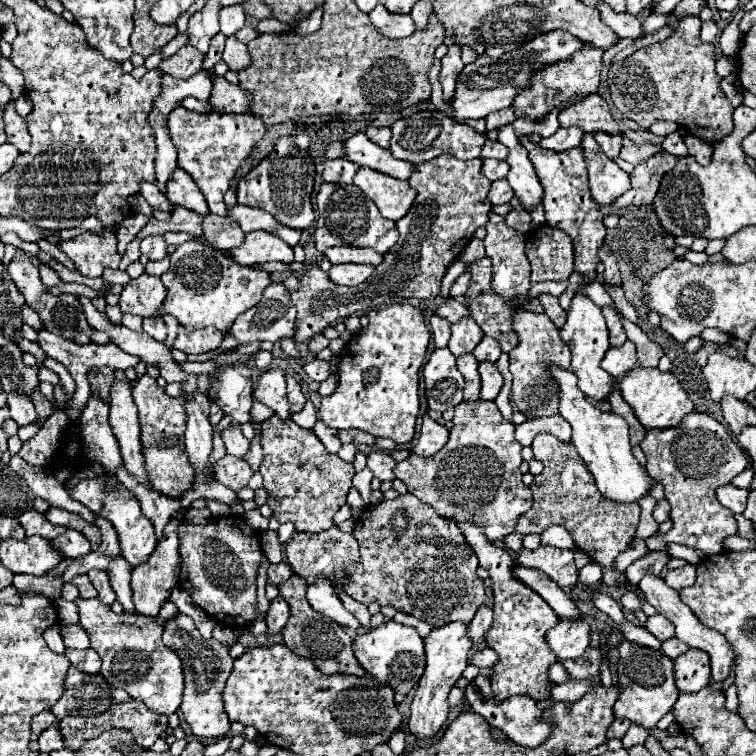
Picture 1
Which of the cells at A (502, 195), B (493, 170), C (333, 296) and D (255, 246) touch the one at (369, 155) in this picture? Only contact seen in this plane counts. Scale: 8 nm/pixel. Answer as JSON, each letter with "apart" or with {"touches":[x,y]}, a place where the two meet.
{"A":"apart","B":"apart","C":{"touches":[412,172]},"D":"apart"}

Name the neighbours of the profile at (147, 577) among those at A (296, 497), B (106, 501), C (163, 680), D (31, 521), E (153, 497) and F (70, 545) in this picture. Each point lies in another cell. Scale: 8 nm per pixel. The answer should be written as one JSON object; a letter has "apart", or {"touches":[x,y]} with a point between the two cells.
{"A":"apart","B":{"touches":[149,557]},"C":{"touches":[146,614]},"D":"apart","E":{"touches":[167,523]},"F":"apart"}

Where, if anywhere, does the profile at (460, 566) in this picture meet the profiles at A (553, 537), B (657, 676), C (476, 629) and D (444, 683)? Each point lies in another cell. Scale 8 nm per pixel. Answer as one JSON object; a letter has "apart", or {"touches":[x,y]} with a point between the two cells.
{"A":"apart","B":"apart","C":{"touches":[475,613]},"D":{"touches":[451,622]}}

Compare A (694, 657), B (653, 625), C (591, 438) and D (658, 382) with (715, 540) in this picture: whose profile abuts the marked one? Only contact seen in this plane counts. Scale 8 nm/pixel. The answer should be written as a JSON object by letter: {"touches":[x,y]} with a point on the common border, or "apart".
{"A":"apart","B":"apart","C":{"touches":[649,474]},"D":{"touches":[672,426]}}

